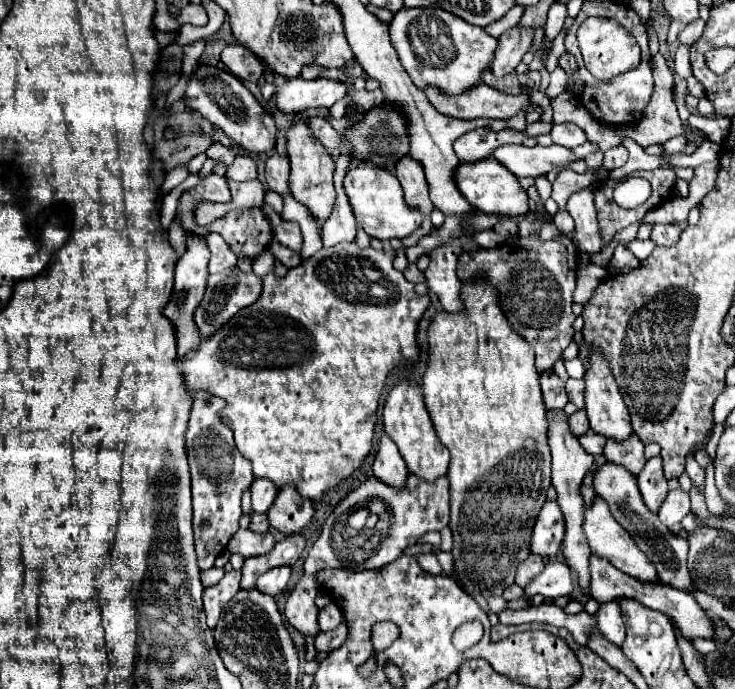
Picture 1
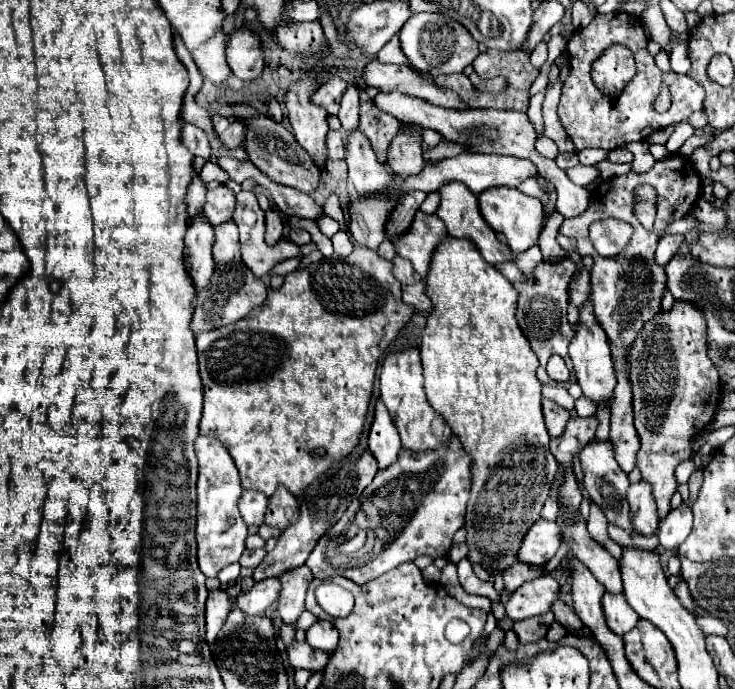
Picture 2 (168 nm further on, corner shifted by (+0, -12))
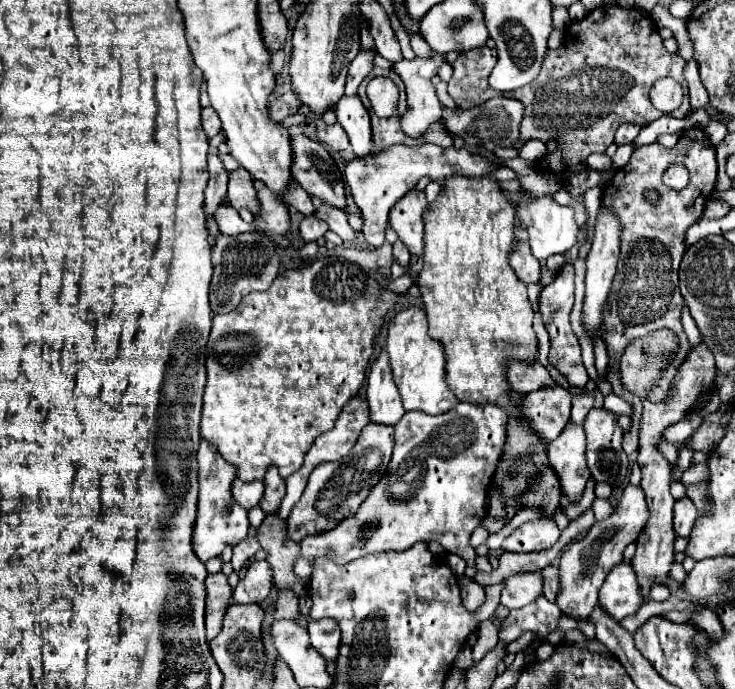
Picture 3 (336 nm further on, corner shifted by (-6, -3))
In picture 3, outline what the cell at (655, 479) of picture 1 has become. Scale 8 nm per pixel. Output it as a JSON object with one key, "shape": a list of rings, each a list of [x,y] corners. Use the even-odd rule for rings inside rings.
{"shape":[[[628,485],[614,513],[608,519],[594,523],[584,537],[572,541],[570,547],[562,551],[562,557],[560,557],[562,591],[558,591],[558,599],[556,599],[556,605],[560,607],[562,615],[568,615],[570,619],[576,619],[576,621],[588,619],[588,615],[598,605],[598,591],[604,583],[604,577],[610,573],[614,565],[622,561],[622,553],[626,545],[638,539],[642,527],[646,525],[646,519],[648,519],[648,507],[642,495],[642,487]]]}

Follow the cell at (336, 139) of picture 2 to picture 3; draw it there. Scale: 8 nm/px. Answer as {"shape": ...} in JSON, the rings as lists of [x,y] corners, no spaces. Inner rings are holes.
{"shape":[[[340,123],[324,125],[322,129],[318,129],[316,137],[318,137],[318,141],[326,143],[334,151],[346,151],[350,147],[348,135],[346,135],[346,131],[342,131],[342,125]]]}

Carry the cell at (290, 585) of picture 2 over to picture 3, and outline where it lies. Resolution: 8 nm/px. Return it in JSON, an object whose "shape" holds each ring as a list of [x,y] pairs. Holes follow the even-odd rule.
{"shape":[[[270,513],[258,527],[256,539],[260,547],[268,553],[266,561],[274,571],[274,583],[278,589],[292,589],[298,595],[306,593],[304,581],[300,581],[292,567],[300,555],[298,543],[286,539],[286,519],[278,519],[278,513]]]}

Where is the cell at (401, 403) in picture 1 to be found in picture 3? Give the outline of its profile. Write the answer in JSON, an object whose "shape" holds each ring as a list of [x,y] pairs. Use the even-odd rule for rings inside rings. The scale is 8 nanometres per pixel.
{"shape":[[[412,305],[394,315],[388,325],[388,355],[404,409],[420,409],[428,415],[440,415],[456,407],[458,399],[450,387],[446,387],[446,353],[442,351],[442,343],[428,335],[428,321],[422,307]]]}

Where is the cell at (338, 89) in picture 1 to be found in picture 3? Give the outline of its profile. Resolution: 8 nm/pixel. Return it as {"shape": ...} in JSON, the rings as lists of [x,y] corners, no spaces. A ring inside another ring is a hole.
{"shape":[[[370,49],[370,51],[360,51],[356,55],[356,59],[350,63],[350,69],[348,69],[348,79],[346,79],[346,93],[348,95],[354,95],[358,91],[358,85],[362,83],[362,79],[374,69],[374,55],[376,55],[376,49]]]}

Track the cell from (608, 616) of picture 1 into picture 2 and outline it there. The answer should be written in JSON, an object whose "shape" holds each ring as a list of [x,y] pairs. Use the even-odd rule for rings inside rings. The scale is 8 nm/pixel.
{"shape":[[[604,594],[602,598],[602,610],[604,610],[604,618],[606,624],[610,626],[610,630],[616,636],[624,636],[628,630],[632,630],[636,626],[636,622],[640,620],[636,616],[636,612],[628,606],[628,602],[624,600],[624,594]]]}

